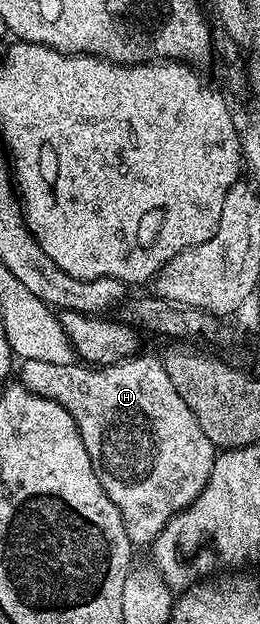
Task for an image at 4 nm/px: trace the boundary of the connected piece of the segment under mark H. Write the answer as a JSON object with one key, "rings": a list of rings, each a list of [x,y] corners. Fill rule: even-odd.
{"rings":[[[138,355],[100,367],[21,361],[19,373],[20,369],[20,384],[40,397],[58,401],[75,419],[95,475],[111,503],[119,507],[134,546],[152,546],[165,524],[207,487],[215,446],[175,391],[160,356]]]}

